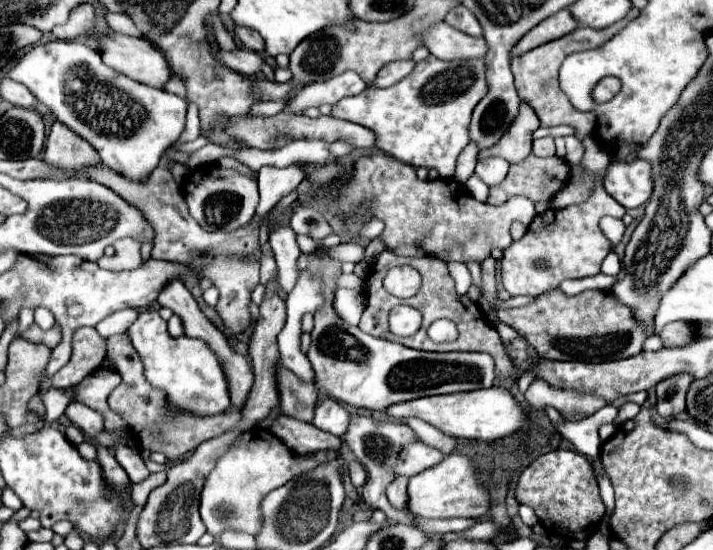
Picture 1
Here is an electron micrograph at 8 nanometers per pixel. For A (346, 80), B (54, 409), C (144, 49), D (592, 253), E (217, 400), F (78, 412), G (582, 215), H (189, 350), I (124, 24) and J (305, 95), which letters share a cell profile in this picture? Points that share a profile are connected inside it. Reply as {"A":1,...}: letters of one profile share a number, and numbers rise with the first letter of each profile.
{"A":1,"B":2,"C":3,"D":4,"E":5,"F":6,"G":4,"H":5,"I":7,"J":1}

